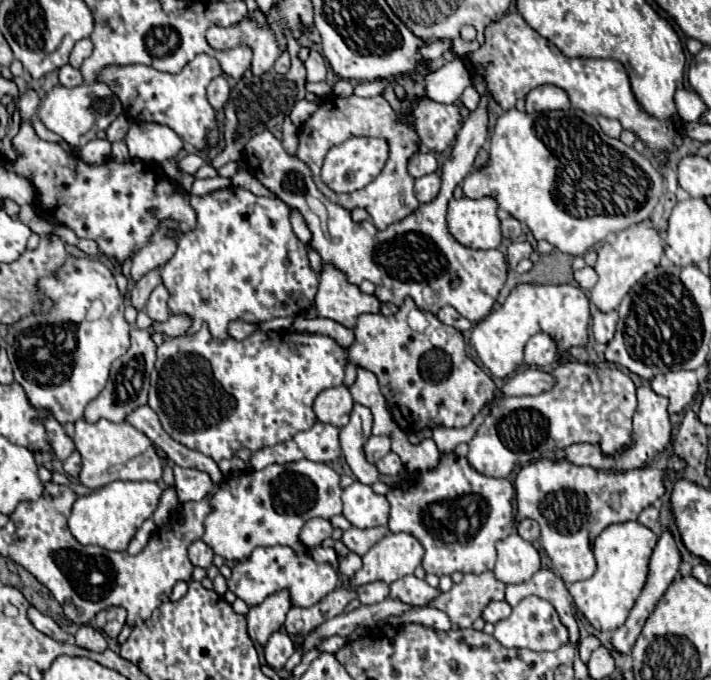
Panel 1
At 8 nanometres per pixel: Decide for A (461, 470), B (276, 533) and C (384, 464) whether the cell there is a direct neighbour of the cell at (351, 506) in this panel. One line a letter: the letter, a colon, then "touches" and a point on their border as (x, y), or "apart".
A: touches (389, 510)
B: touches (341, 502)
C: apart

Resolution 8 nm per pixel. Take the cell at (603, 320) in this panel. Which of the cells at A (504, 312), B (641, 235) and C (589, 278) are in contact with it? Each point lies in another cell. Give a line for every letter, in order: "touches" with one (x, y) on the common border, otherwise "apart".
A: touches (590, 324)
B: touches (605, 311)
C: apart

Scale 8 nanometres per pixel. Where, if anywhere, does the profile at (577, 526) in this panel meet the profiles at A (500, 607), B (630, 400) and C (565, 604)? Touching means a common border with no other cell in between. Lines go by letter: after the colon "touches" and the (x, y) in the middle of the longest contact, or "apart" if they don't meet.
A: apart
B: touches (534, 461)
C: touches (558, 573)

